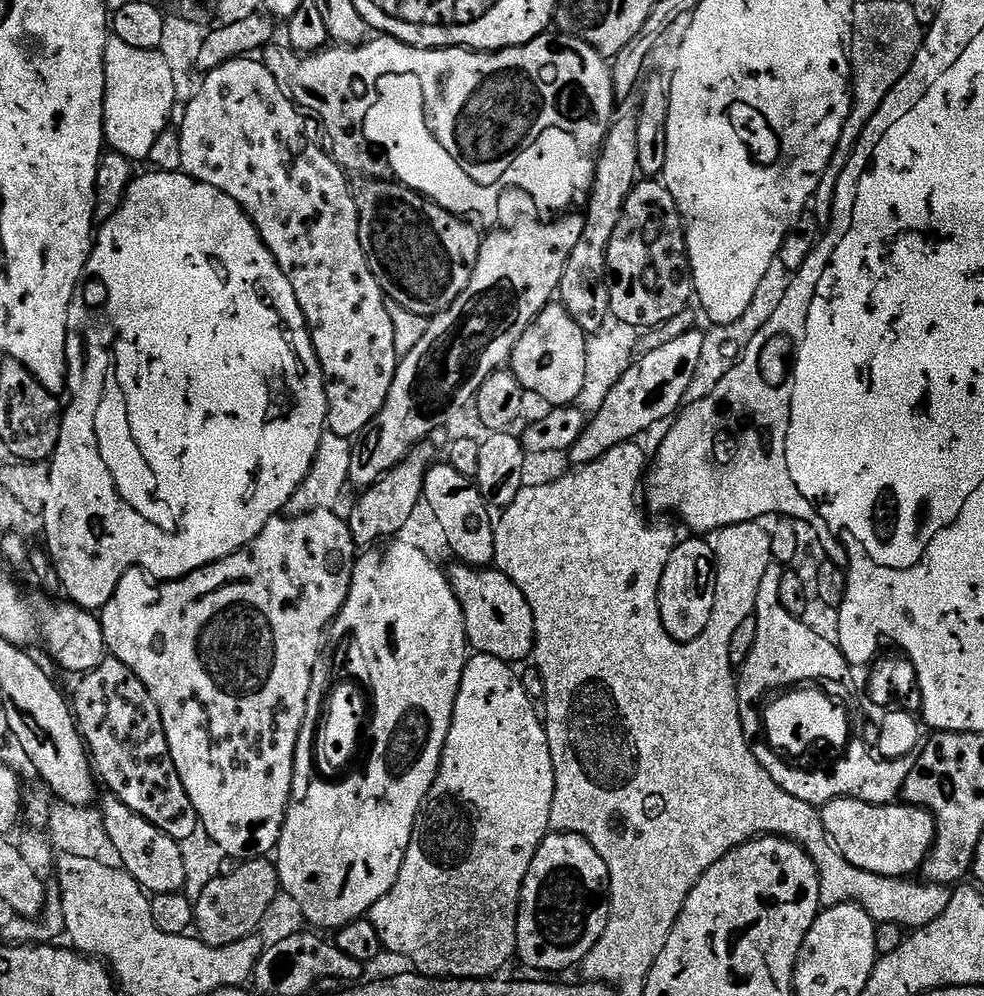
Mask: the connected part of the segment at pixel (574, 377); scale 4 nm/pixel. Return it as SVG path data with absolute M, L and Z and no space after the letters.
M553 302L537 314L532 325L518 338L518 346L514 346L510 361L510 371L518 378L525 393L537 396L540 400L545 400L548 406L572 406L582 390L583 382L586 379L586 346L589 337L578 326L574 318L565 310L563 304Z

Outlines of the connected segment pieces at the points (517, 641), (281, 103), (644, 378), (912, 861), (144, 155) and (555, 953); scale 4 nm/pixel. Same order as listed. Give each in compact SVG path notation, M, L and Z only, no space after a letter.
M456 562L447 569L446 575L462 606L469 645L477 653L505 662L517 662L533 655L536 631L530 602L526 602L522 590L514 586L505 572L492 566L473 568L471 564Z
M239 58L226 61L212 72L207 73L199 83L200 89L197 97L190 103L183 105L184 117L181 118L180 126L178 126L181 169L198 182L206 182L210 186L222 190L222 194L230 194L230 198L234 198L234 202L238 202L238 206L242 206L242 210L254 222L262 242L270 250L270 254L274 254L282 274L288 276L290 286L294 286L294 298L298 298L298 306L302 310L304 321L308 323L308 333L312 335L316 361L320 364L320 369L324 371L324 389L328 395L327 431L349 438L359 437L360 433L367 428L368 423L382 410L382 406L390 394L398 357L394 346L394 325L389 315L386 314L385 294L380 288L380 283L374 278L366 254L362 250L358 206L353 189L351 187L348 189L348 180L344 177L343 170L340 169L343 167L333 159L331 151L326 147L320 121L316 118L309 118L301 111L295 100L284 92L270 70L259 59Z
M691 328L665 346L645 351L640 360L638 358L633 361L619 375L604 404L591 415L589 424L579 436L578 442L569 449L568 458L573 465L583 466L596 461L614 446L637 439L638 434L665 419L666 422L681 409L691 381L696 377L702 348L708 341L707 337L697 330Z
M843 796L831 800L819 809L822 822L826 826L826 834L834 842L834 846L856 868L866 870L879 876L911 877L919 873L924 866L924 860L936 837L936 819L924 808L914 808L903 802L890 804L867 804L861 800L852 800Z
M109 35L104 55L105 143L133 162L147 161L157 138L167 129L176 103L171 67L162 53L133 48L116 35Z
M552 832L545 836L544 841L540 843L538 850L534 854L534 862L530 862L530 870L526 874L524 885L520 891L520 913L518 914L518 922L516 923L516 951L518 953L518 960L521 960L526 967L533 968L536 972L564 972L567 968L575 969L584 961L586 954L590 954L590 950L594 950L594 942L598 942L598 938L602 938L602 930L606 930L609 907L608 867L606 866L606 862L602 862L602 854L598 854L598 850L594 850L594 846L590 846L590 842L585 836L579 836L573 832Z

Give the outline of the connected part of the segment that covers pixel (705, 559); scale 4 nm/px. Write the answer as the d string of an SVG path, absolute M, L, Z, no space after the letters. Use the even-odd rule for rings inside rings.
M681 539L660 575L658 606L666 634L683 644L701 636L712 617L715 593L716 558L713 545L704 540Z

